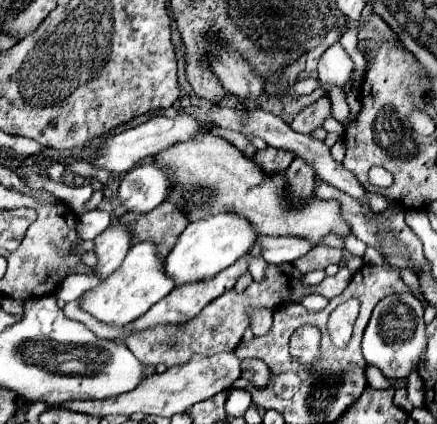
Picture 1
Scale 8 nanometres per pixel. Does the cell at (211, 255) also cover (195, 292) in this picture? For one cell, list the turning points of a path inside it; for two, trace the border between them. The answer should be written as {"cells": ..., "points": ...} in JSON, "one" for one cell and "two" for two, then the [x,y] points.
{"cells":"two","points":[[177,286],[212,278],[214,275],[220,274],[220,271],[223,271],[226,267],[233,265],[240,257],[245,256]]}

